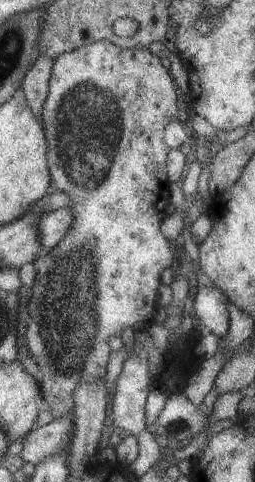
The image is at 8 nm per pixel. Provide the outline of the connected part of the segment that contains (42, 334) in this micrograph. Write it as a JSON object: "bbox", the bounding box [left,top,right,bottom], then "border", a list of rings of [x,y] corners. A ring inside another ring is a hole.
{"bbox":[25,40,176,418],"border":[[[98,40],[94,43],[80,46],[62,52],[53,60],[48,80],[48,91],[42,104],[42,111],[38,117],[42,125],[44,139],[47,145],[47,166],[49,177],[56,189],[63,191],[71,197],[71,205],[68,206],[73,213],[73,222],[66,235],[48,253],[39,255],[33,261],[36,271],[34,284],[26,309],[28,309],[28,327],[26,327],[25,338],[28,355],[32,355],[42,374],[39,384],[42,407],[54,418],[72,415],[73,401],[72,390],[77,383],[104,378],[108,354],[107,339],[111,335],[120,335],[122,327],[130,326],[133,331],[144,331],[154,322],[152,315],[154,310],[160,307],[156,303],[156,289],[160,282],[160,273],[175,263],[171,252],[171,243],[159,230],[160,222],[166,214],[169,204],[170,192],[168,191],[168,178],[165,172],[167,153],[171,150],[162,140],[162,130],[172,120],[176,120],[175,93],[172,77],[160,64],[148,48],[121,48],[106,40]]]}

